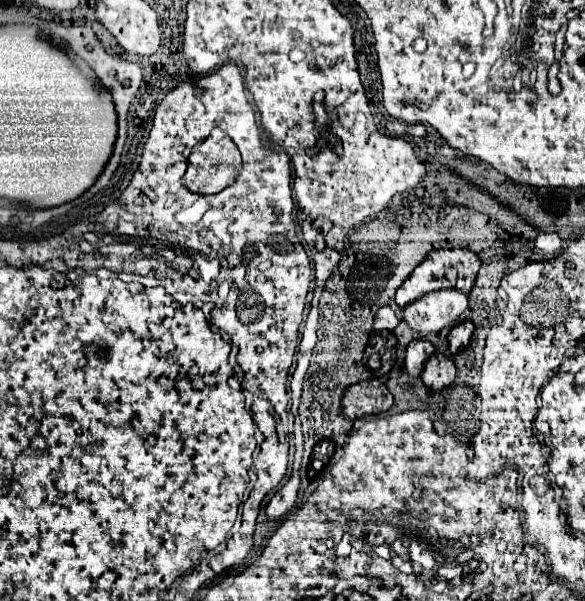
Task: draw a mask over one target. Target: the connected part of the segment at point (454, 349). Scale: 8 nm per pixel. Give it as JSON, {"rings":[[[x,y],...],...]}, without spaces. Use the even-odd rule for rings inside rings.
{"rings":[[[468,320],[456,324],[456,326],[450,330],[450,334],[448,334],[448,350],[450,350],[452,356],[458,354],[458,352],[462,352],[462,350],[470,344],[472,332],[474,332],[474,324],[468,322]]]}

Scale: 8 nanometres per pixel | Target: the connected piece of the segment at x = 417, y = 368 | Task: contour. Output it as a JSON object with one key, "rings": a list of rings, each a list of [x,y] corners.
{"rings":[[[412,340],[406,348],[406,358],[404,358],[404,368],[410,378],[418,378],[424,370],[426,360],[434,354],[434,346],[428,340]]]}

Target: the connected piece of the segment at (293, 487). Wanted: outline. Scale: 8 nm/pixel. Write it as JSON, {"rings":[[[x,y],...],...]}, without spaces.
{"rings":[[[294,422],[294,462],[292,466],[292,474],[290,480],[270,498],[270,502],[266,504],[266,516],[268,518],[280,518],[282,514],[286,514],[294,502],[296,502],[296,492],[298,492],[301,478],[300,467],[304,452],[304,436],[302,436],[302,428]]]}

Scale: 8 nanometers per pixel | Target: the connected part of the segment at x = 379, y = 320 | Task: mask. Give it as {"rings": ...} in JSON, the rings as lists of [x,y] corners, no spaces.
{"rings":[[[382,306],[382,308],[376,312],[376,316],[374,316],[374,330],[376,330],[376,332],[384,332],[384,330],[392,332],[396,326],[398,326],[396,314],[394,314],[388,306]]]}

